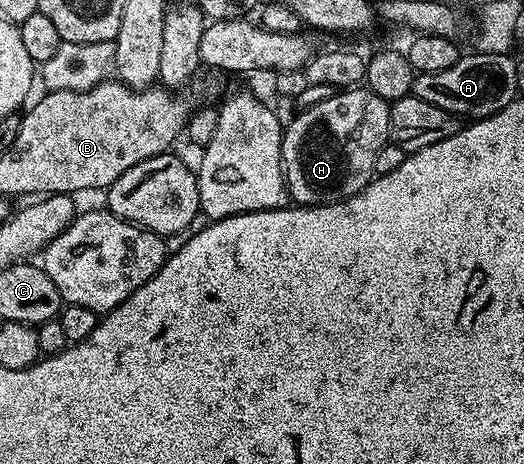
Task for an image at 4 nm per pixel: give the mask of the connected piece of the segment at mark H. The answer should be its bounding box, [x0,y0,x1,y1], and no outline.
[281,87,389,207]

